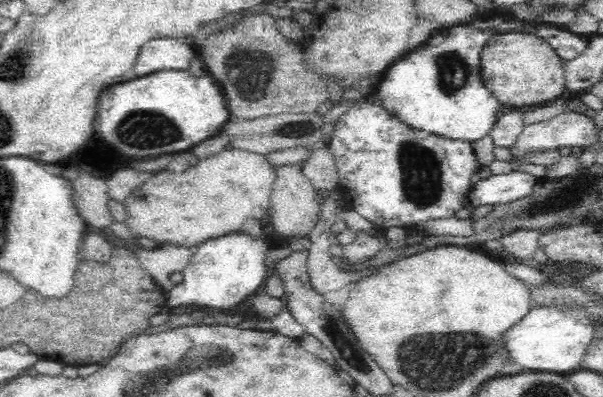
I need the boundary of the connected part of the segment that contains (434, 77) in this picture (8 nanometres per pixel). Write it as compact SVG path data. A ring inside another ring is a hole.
M472 23L449 27L445 35L420 44L387 68L387 73L379 83L379 101L413 127L423 127L473 142L482 139L491 131L503 110L500 101L485 85L482 75L481 52L489 37L491 34L477 29Z

